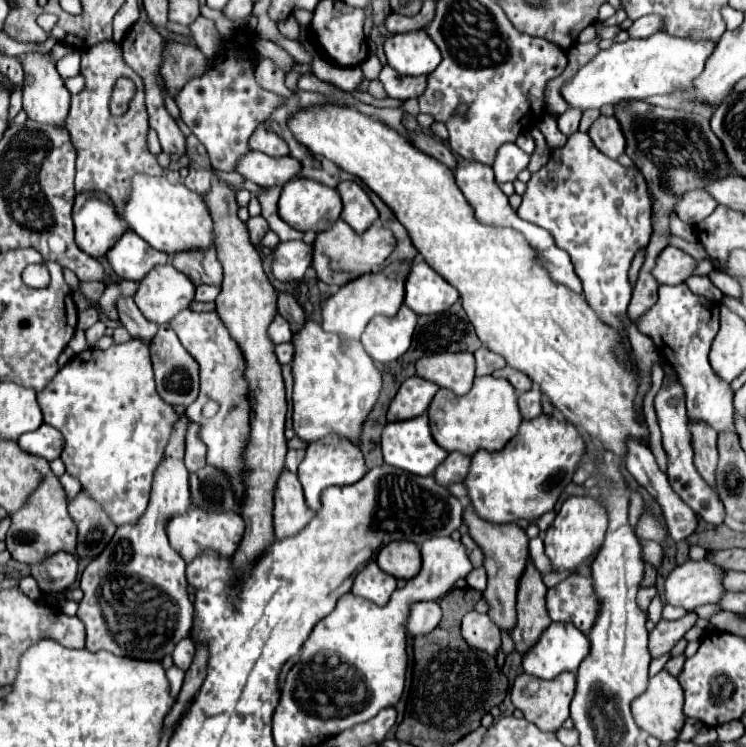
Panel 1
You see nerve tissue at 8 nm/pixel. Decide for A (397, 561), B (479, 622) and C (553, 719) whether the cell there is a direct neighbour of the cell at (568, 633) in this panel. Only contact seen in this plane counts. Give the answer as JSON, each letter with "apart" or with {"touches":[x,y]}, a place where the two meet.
{"A":"apart","B":"apart","C":{"touches":[550,678]}}

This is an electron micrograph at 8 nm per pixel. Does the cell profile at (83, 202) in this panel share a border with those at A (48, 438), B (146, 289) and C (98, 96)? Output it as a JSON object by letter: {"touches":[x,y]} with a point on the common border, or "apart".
{"A":"apart","B":"apart","C":{"touches":[106,195]}}

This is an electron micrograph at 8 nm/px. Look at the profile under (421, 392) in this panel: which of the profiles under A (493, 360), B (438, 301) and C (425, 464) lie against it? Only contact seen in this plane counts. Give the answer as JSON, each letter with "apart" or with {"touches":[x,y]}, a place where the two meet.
{"A":"apart","B":"apart","C":{"touches":[408,418]}}

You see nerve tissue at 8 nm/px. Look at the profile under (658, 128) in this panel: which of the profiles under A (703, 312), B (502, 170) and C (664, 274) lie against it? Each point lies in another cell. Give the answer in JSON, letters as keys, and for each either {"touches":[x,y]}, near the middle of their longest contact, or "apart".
{"A":{"touches":[650,306]},"B":"apart","C":{"touches":[655,265]}}

